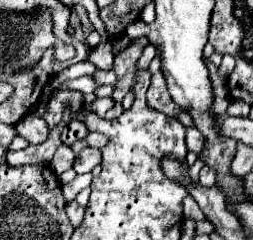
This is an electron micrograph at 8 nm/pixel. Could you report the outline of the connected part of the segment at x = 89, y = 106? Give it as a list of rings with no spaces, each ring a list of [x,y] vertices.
[[[111,97],[95,99],[93,103],[85,103],[85,105],[83,105],[83,109],[87,109],[87,113],[93,111],[93,113],[97,113],[99,117],[103,117],[103,115],[107,113],[107,109],[111,109],[111,107],[113,107],[113,99],[111,99]]]

